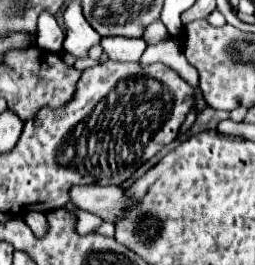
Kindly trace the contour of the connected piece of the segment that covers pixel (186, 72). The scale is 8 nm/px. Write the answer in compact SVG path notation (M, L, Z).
M166 39L166 41L158 43L158 45L150 45L150 47L144 51L144 55L140 57L138 63L140 63L140 65L148 65L148 63L156 63L156 61L162 61L162 63L170 65L170 67L176 69L184 79L188 79L196 89L200 89L200 87L198 87L198 71L196 71L192 65L186 63L184 53L182 53L182 49L178 47L176 39Z

